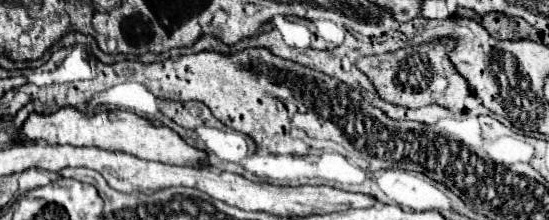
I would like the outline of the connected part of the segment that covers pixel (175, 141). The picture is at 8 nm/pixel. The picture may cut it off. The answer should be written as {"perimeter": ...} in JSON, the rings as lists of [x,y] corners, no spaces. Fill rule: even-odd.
{"perimeter":[[[59,109],[57,113],[51,115],[37,115],[29,117],[29,121],[23,125],[23,135],[25,141],[29,143],[49,143],[49,145],[95,145],[101,149],[117,149],[125,151],[131,155],[137,155],[141,159],[151,159],[151,161],[163,161],[163,163],[173,163],[173,165],[189,165],[189,167],[205,167],[203,161],[207,155],[197,149],[187,145],[175,131],[171,131],[165,125],[151,123],[143,117],[137,117],[131,111],[101,111],[93,117],[87,117],[83,111],[75,109]]]}

